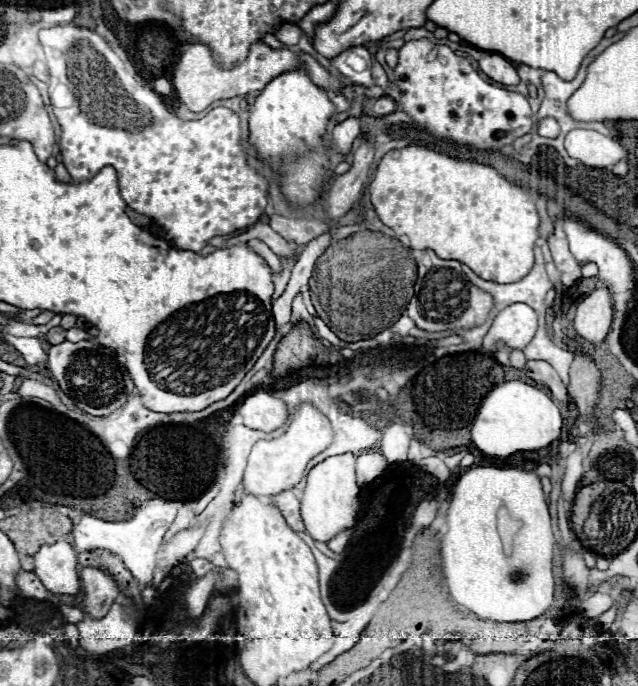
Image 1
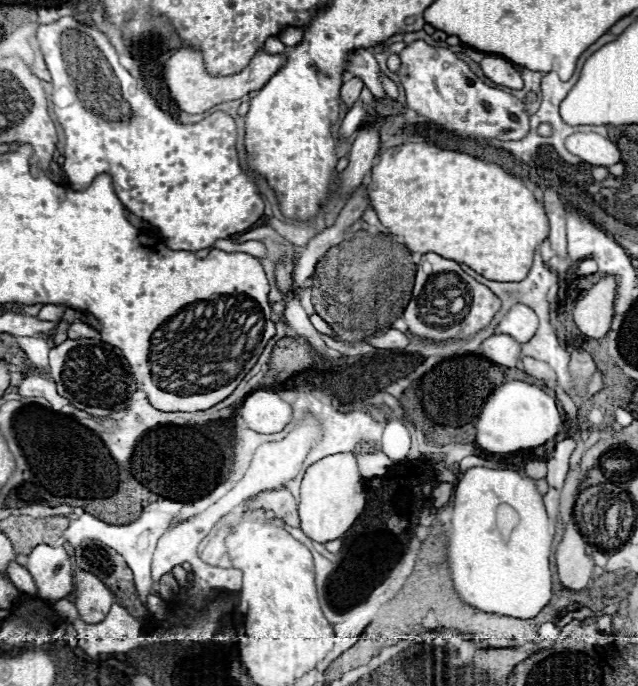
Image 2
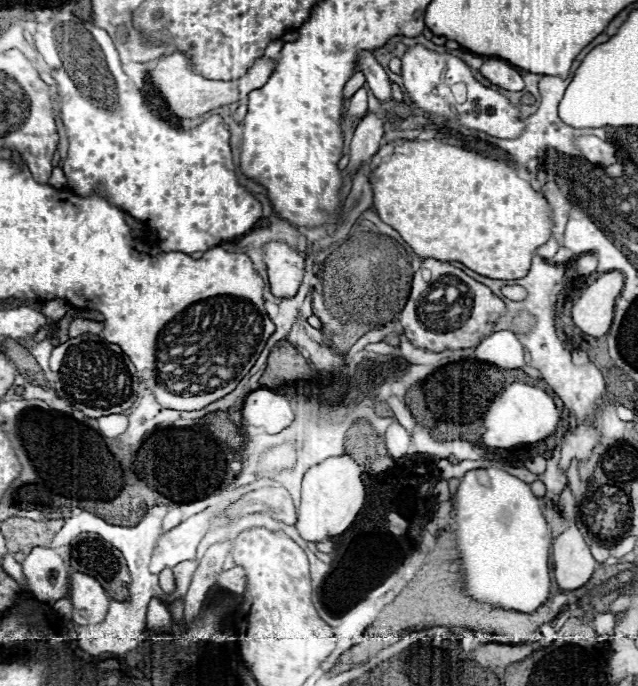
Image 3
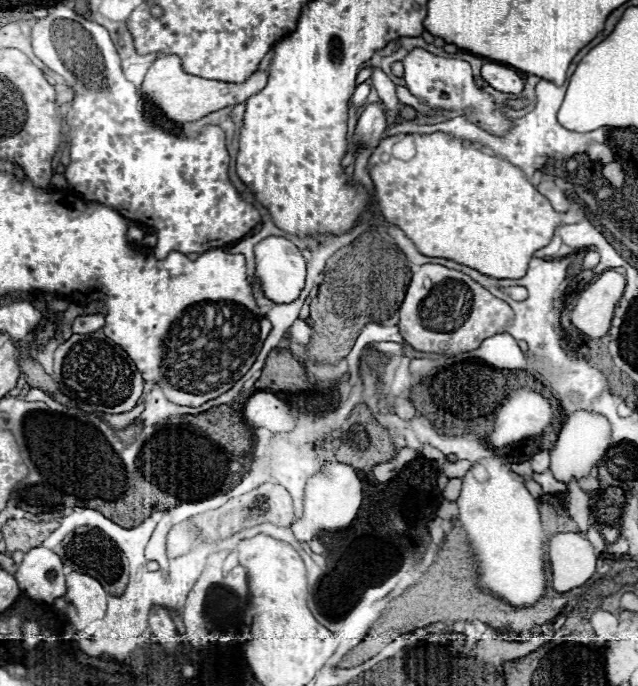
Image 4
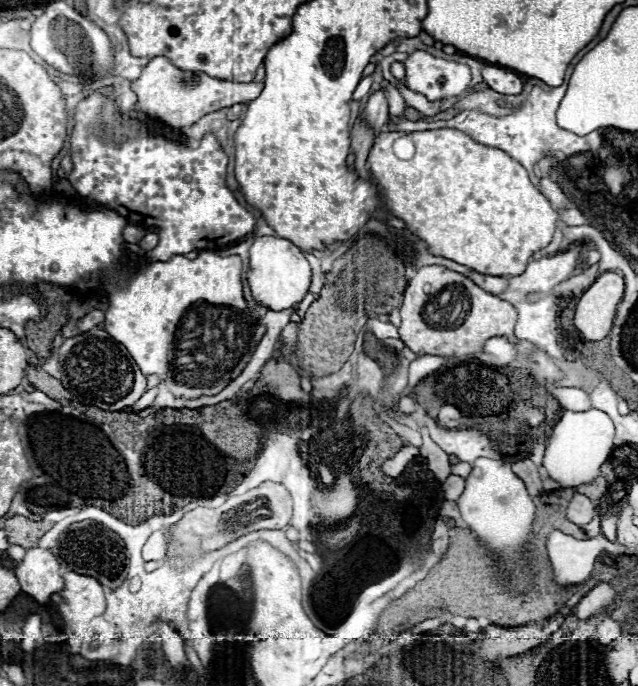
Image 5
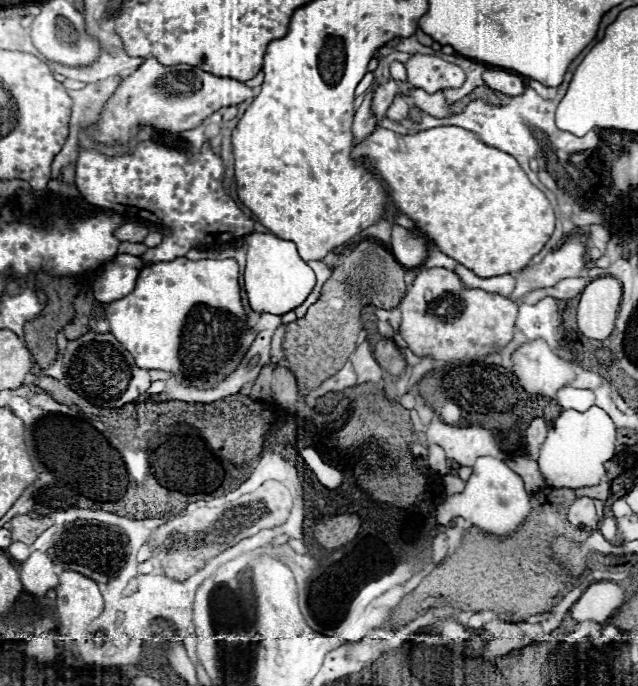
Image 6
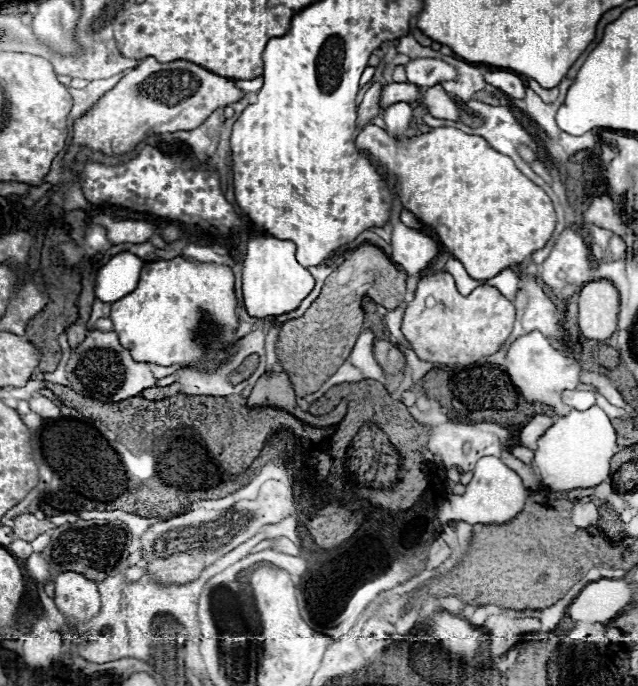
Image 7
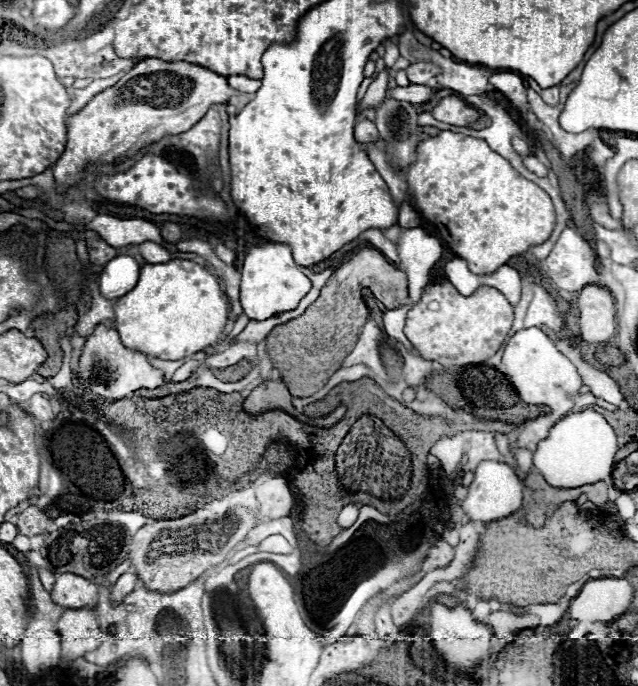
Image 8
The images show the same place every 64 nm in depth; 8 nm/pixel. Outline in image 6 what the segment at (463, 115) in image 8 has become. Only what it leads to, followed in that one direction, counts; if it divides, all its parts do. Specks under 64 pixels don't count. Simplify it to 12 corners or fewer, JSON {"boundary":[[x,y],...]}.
{"boundary":[[410,88],[408,102],[436,118],[450,116],[444,94]]}

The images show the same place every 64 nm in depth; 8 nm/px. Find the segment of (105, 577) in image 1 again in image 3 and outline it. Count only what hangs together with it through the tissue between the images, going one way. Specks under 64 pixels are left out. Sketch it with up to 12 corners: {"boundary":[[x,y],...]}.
{"boundary":[[70,574],[72,620],[104,620],[112,598],[98,580]]}

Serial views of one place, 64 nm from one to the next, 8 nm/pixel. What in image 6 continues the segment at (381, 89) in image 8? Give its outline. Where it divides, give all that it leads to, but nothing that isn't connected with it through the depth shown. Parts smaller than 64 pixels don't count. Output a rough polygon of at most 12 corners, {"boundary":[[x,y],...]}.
{"boundary":[[372,90],[356,110],[352,134],[356,144],[366,140],[376,128],[370,112]]}

